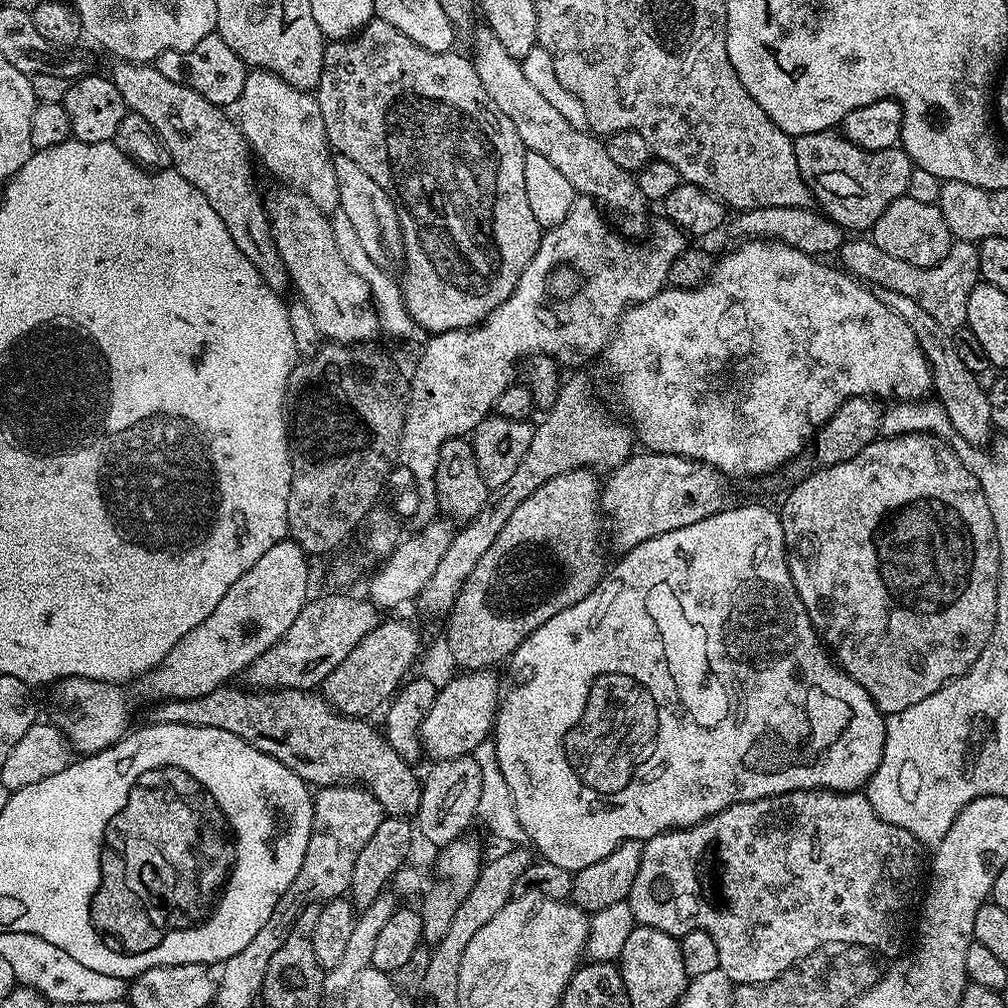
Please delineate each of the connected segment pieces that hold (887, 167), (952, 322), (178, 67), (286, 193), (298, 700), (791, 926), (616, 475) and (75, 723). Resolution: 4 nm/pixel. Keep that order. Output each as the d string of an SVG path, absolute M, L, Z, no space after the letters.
M836 130L802 134L793 139L792 145L794 146L794 158L798 158L798 170L806 182L806 186L812 191L813 201L817 205L821 204L819 207L822 209L823 215L845 230L853 228L856 231L853 233L867 233L876 225L878 218L882 218L886 206L890 206L890 202L894 202L908 191L914 160L899 146L887 148L881 152L871 152L865 148L859 148L857 144L850 142Z
M870 238L845 239L840 245L838 259L841 260L839 263L843 271L855 279L867 282L880 290L897 291L898 294L916 299L922 308L947 330L967 325L970 290L974 290L974 286L981 283L980 249L970 240L957 239L946 258L929 268L919 268L910 262L902 262L902 258L893 258L892 255L886 254L886 250L878 250L878 246Z
M219 34L202 38L202 42L198 42L198 46L190 46L190 50L166 50L158 54L154 67L158 74L162 74L162 78L170 78L170 82L186 86L202 94L202 98L221 106L235 105L239 101L249 73L242 58L238 58L238 54L234 54L234 50L226 46L226 42Z
M284 186L279 189L281 192L270 200L270 219L272 226L273 240L277 244L278 253L282 256L282 262L288 271L289 281L296 286L299 299L310 306L310 314L314 314L314 326L329 341L339 342L349 346L357 342L372 342L376 335L381 335L382 329L378 322L376 308L372 304L372 295L366 286L366 282L350 266L346 266L346 258L342 258L342 250L338 250L338 242L334 242L334 230L331 219L310 202L300 192L293 188Z
M225 686L223 688L216 688L210 694L204 694L199 698L192 699L172 699L166 701L159 701L155 703L149 719L155 724L178 724L178 725L192 725L192 726L210 726L212 729L228 730L232 734L238 735L248 745L252 745L258 750L262 750L262 754L270 754L270 758L274 758L278 762L282 762L282 766L286 766L294 774L298 774L298 778L302 778L305 784L309 786L331 786L334 784L342 784L345 782L355 781L355 776L361 776L363 783L366 785L369 792L372 792L381 806L383 806L385 813L389 816L402 816L405 818L415 817L418 806L420 805L420 789L422 787L421 777L416 777L416 772L409 761L403 760L393 748L388 745L387 740L379 731L376 732L368 725L369 721L364 718L357 718L354 716L342 716L339 712L333 710L324 699L323 695L317 694L312 690L305 690L303 688L277 688L275 690L256 690L249 692L238 688L236 686Z
M807 788L797 792L767 796L761 800L731 804L729 808L706 818L701 824L696 824L692 828L661 832L660 835L643 841L643 845L642 862L638 866L634 886L630 886L630 894L626 901L637 925L662 930L677 938L690 934L692 930L706 930L706 934L710 934L710 938L714 938L714 943L718 946L720 969L733 985L770 982L781 976L793 964L829 946L858 944L861 948L875 950L881 957L882 955L899 957L905 951L904 939L907 936L909 939L910 936L908 915L912 912L912 903L915 900L917 903L918 893L922 888L920 871L923 868L925 871L926 868L926 856L920 853L922 851L920 841L914 838L914 834L910 834L910 830L902 830L902 826L886 823L876 813L874 806L870 806L867 795L860 790L829 792L823 788Z
M647 450L637 451L629 456L626 462L622 462L622 466L607 473L600 494L600 511L610 525L610 540L611 543L612 540L616 543L617 553L626 553L658 534L682 530L682 526L694 526L694 522L702 522L702 518L710 518L724 511L729 500L720 480L722 481L722 473L700 460L687 460L681 456Z
M66 676L51 685L51 723L64 733L65 741L77 753L93 756L116 744L129 731L128 719L132 716L132 704L128 701L127 687L107 684L101 680L87 680L77 676Z

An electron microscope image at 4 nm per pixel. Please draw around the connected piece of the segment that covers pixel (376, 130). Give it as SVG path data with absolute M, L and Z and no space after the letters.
M374 18L361 28L355 36L346 40L334 40L324 45L324 65L320 75L320 87L314 95L322 110L322 122L326 126L329 145L339 155L350 158L350 162L358 162L382 190L396 205L398 236L404 240L404 277L399 277L400 293L404 296L406 310L412 316L417 329L428 331L428 334L452 332L458 327L456 316L477 316L483 318L492 309L498 307L518 286L518 278L522 278L522 270L534 258L540 245L542 229L538 218L530 211L530 202L526 198L526 177L524 161L525 147L522 138L518 138L518 130L514 130L514 122L498 110L490 94L486 94L486 86L482 86L482 78L474 70L471 59L467 55L459 56L459 51L431 52L418 42L410 42L402 30L394 30L390 22Z

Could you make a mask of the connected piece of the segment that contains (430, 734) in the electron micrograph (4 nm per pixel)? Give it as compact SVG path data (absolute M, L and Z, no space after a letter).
M468 670L464 676L456 676L448 685L441 687L436 701L426 716L420 731L423 751L433 757L433 761L449 760L454 756L472 754L483 740L493 735L496 714L500 710L502 691L496 681L495 671Z

